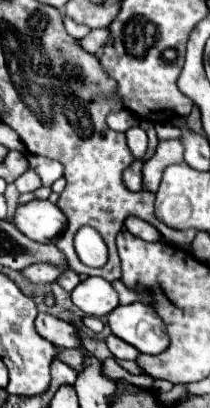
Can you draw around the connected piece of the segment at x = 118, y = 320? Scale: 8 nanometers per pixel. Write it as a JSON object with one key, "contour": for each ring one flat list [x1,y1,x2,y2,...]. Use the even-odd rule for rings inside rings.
{"contour":[[120,305,108,315,108,323,116,337,130,343,140,353,156,355,166,351,170,345,166,327,150,305]]}

